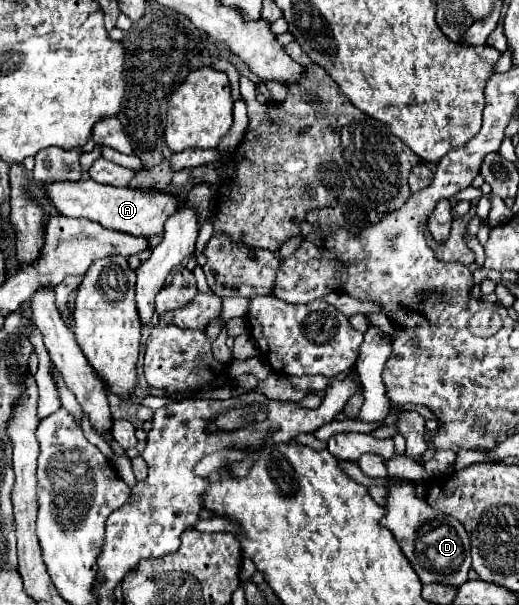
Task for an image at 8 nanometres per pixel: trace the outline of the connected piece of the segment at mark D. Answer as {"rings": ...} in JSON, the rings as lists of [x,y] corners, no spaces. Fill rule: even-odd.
{"rings":[[[391,479],[387,481],[387,491],[387,515],[381,519],[381,525],[393,533],[419,579],[423,583],[443,583],[451,587],[463,585],[471,569],[471,545],[465,527],[455,517],[435,511],[435,507],[431,507],[425,499],[417,497],[415,481]]]}

